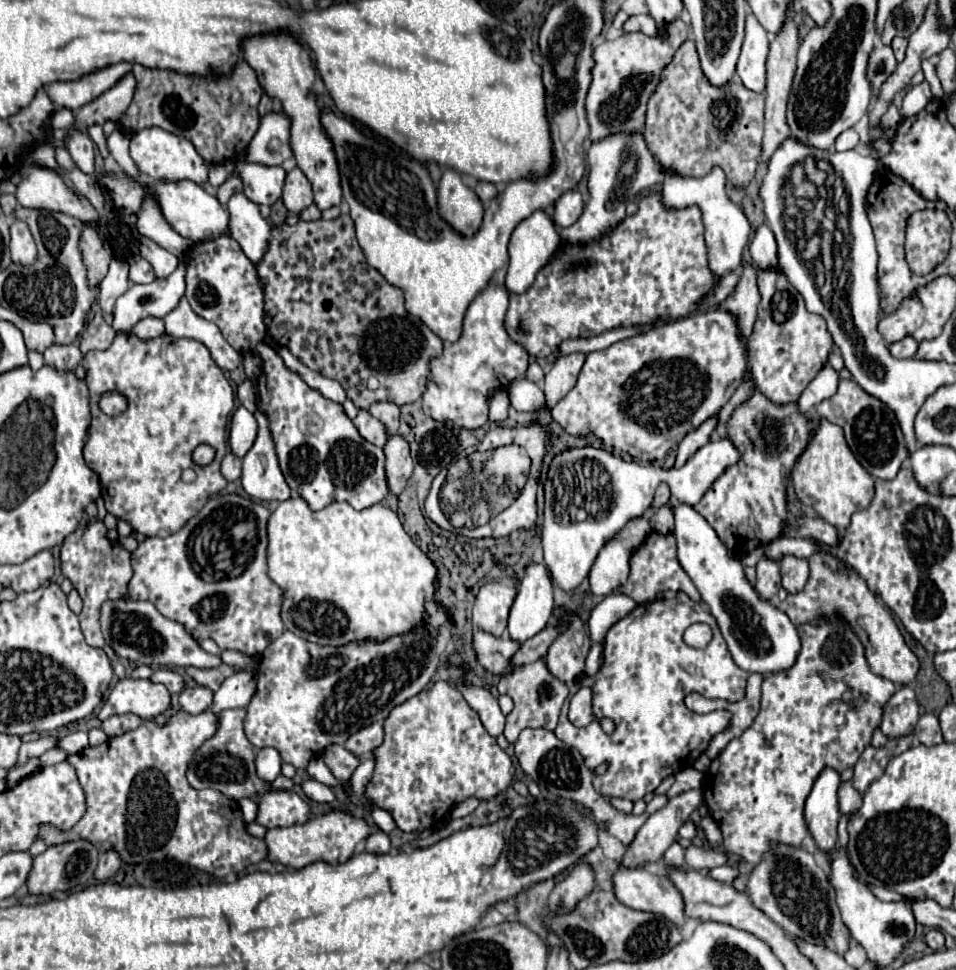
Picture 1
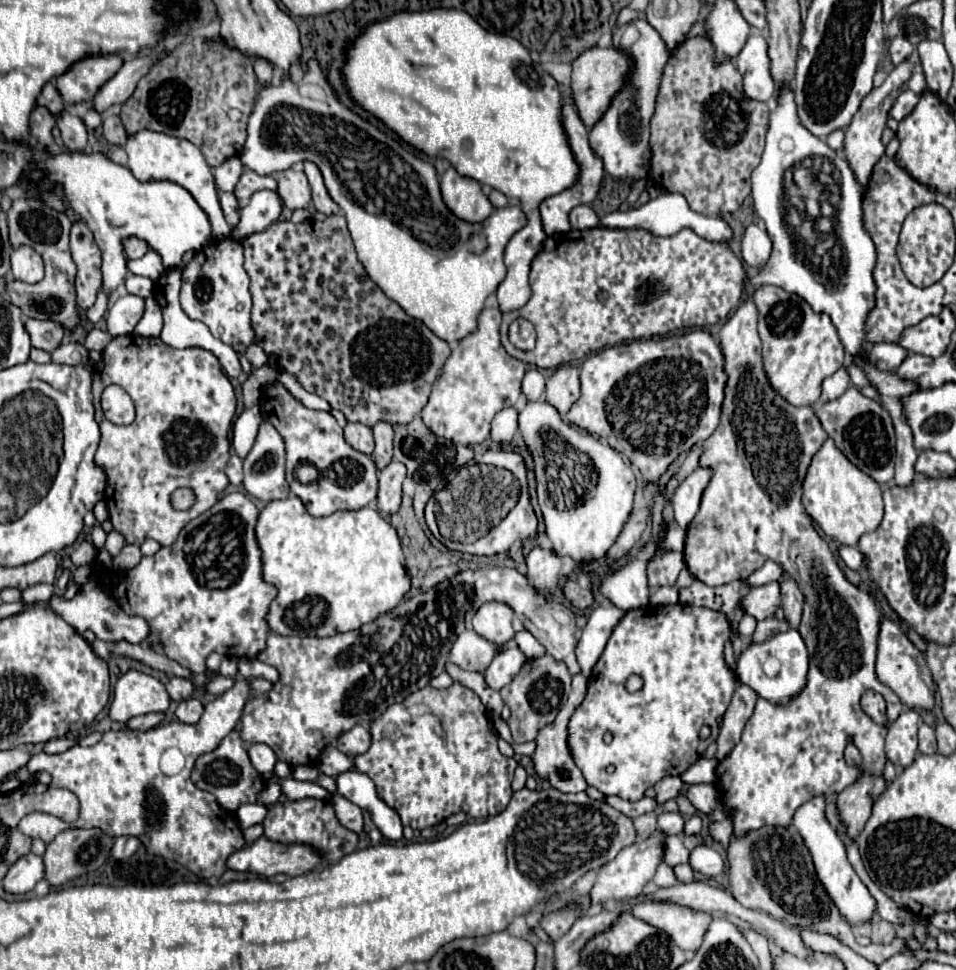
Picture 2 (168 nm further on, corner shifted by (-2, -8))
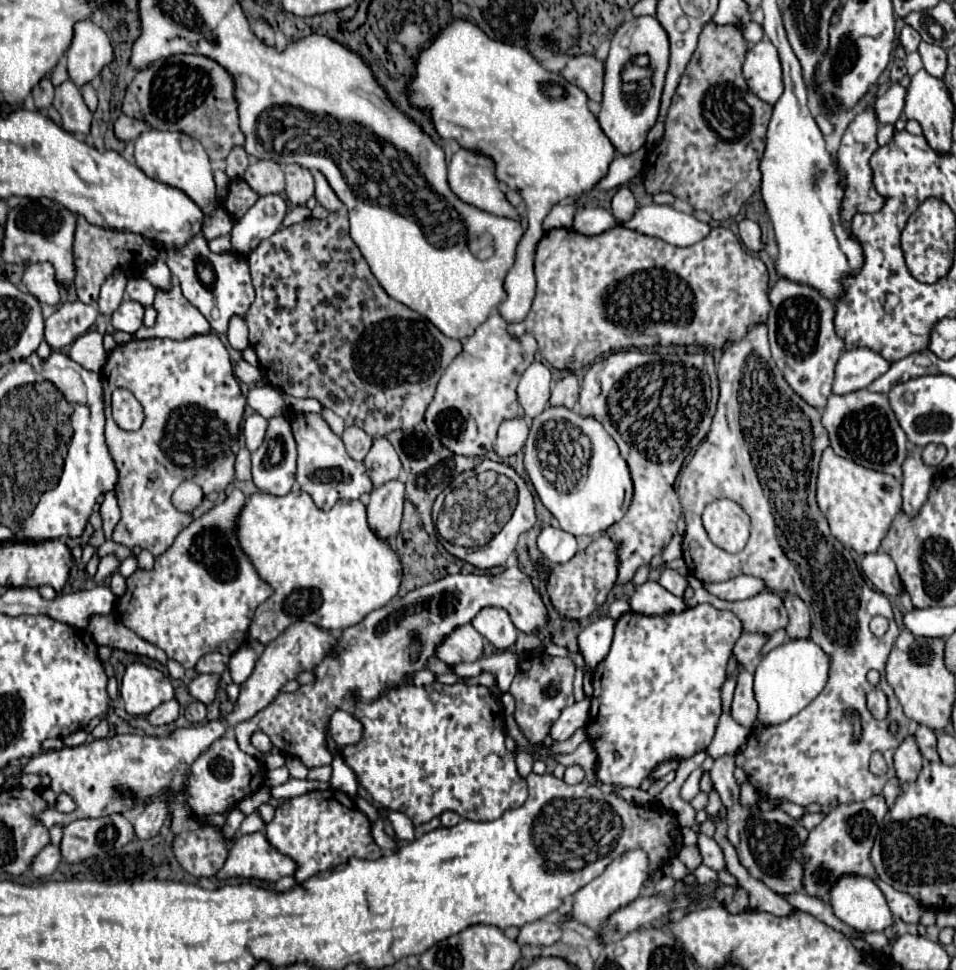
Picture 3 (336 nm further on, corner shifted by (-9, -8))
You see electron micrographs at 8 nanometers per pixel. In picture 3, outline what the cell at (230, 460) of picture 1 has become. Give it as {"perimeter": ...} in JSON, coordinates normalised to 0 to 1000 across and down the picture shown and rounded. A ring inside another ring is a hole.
{"perimeter":[[[254,461],[254,463],[248,467],[246,494],[248,494],[248,496],[258,496],[258,494],[263,494],[263,467],[260,467],[258,461]]]}

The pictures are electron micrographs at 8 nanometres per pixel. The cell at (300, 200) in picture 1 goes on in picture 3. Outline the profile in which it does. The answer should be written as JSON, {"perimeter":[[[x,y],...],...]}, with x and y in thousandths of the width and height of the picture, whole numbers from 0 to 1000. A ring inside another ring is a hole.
{"perimeter":[[[306,168],[306,170],[298,170],[298,187],[300,187],[300,203],[306,211],[319,211],[319,207],[327,201],[329,193],[327,193],[327,180],[323,178],[323,174]]]}

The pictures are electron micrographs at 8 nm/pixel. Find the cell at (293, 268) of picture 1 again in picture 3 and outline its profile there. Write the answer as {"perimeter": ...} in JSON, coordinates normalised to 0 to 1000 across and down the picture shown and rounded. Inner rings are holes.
{"perimeter":[[[363,213],[344,220],[342,226],[323,224],[292,236],[258,265],[258,271],[267,310],[256,331],[260,337],[260,356],[271,368],[271,380],[279,397],[290,397],[290,401],[304,409],[327,409],[336,413],[340,422],[348,422],[348,426],[361,434],[361,440],[378,440],[388,453],[401,451],[413,442],[432,442],[432,438],[442,434],[459,389],[484,358],[478,349],[465,347],[447,327],[409,308],[401,300],[365,244]],[[371,292],[376,292],[373,300]],[[401,333],[411,335],[403,341]],[[405,358],[409,358],[409,362],[401,364]],[[369,364],[373,364],[373,368],[369,368]],[[396,405],[403,409],[401,420],[392,415]]]}

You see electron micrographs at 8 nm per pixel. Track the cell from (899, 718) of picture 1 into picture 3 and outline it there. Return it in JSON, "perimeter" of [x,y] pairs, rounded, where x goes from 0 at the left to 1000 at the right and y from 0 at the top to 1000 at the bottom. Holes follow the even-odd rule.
{"perimeter":[[[951,758],[936,774],[936,795],[945,809],[955,807],[961,801],[961,795],[965,791],[965,780],[959,772],[959,766],[955,764],[955,758]]]}

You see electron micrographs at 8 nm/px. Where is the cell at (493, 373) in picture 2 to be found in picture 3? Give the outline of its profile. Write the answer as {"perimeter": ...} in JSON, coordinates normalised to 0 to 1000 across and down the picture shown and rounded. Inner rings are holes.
{"perimeter":[[[516,323],[505,335],[501,335],[497,343],[484,354],[484,362],[472,372],[472,376],[461,387],[457,395],[457,405],[445,426],[445,436],[449,444],[461,455],[461,459],[465,459],[472,467],[484,469],[484,471],[509,469],[516,463],[524,434],[537,432],[543,426],[543,413],[541,413],[539,401],[547,382],[558,374],[560,362],[562,362],[560,349],[549,345],[549,352],[541,352],[530,341],[530,333],[522,323]]]}

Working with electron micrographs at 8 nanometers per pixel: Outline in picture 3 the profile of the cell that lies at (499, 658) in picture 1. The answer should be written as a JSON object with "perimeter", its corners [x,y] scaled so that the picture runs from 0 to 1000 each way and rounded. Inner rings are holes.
{"perimeter":[[[482,644],[474,648],[461,665],[457,665],[457,679],[465,681],[468,686],[476,684],[495,684],[505,673],[505,657],[497,651],[495,644]]]}

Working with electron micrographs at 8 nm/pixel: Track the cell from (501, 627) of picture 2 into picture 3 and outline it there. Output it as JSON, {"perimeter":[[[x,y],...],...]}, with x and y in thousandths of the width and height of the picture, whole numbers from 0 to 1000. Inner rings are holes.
{"perimeter":[[[507,626],[493,642],[516,667],[528,671],[539,665],[541,646],[535,642],[530,630],[522,626]]]}

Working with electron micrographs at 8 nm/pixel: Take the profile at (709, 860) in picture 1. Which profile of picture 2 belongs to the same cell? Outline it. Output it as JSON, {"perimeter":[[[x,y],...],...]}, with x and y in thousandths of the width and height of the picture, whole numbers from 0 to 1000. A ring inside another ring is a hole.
{"perimeter":[[[699,861],[695,871],[695,888],[705,894],[711,890],[720,890],[720,884],[722,884],[722,877],[715,873],[713,865],[709,861]]]}

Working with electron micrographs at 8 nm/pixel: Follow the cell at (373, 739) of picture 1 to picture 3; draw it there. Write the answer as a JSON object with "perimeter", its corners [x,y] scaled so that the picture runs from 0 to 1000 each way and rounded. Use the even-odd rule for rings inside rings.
{"perimeter":[[[353,731],[353,735],[348,735],[348,739],[344,741],[344,754],[346,754],[348,764],[355,770],[369,768],[380,758],[378,745],[365,733],[361,733],[361,731]]]}

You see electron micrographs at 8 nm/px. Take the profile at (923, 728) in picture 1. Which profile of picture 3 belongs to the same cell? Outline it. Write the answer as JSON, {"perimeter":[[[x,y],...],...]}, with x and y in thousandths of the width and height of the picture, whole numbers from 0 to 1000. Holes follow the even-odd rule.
{"perimeter":[[[961,747],[961,749],[957,752],[955,760],[957,760],[957,766],[959,766],[963,778],[965,778],[970,785],[982,785],[982,778],[980,778],[980,772],[978,772],[980,762],[978,762],[978,756],[976,756],[972,749]]]}

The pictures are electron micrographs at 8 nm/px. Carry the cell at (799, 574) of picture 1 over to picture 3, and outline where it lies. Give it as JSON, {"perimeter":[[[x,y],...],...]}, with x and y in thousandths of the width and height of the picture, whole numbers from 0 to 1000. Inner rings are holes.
{"perimeter":[[[825,611],[819,613],[819,622],[825,632],[825,644],[821,646],[825,659],[846,659],[848,640],[846,640],[844,624],[836,615],[825,613]]]}

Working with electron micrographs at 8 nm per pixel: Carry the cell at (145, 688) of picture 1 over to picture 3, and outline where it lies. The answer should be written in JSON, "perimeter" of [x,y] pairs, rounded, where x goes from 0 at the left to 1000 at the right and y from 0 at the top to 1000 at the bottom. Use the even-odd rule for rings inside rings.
{"perimeter":[[[137,684],[127,702],[127,721],[135,737],[154,737],[164,727],[181,721],[179,702],[164,690]]]}

